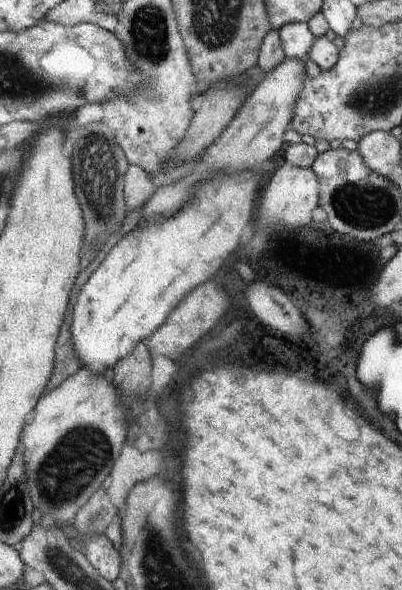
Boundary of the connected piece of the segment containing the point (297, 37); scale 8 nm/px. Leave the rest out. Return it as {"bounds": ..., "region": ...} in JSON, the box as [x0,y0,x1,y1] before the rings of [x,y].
{"bounds":[279,23,316,60],"region":[[[307,23],[287,24],[279,29],[279,37],[288,60],[304,60],[316,41]]]}

